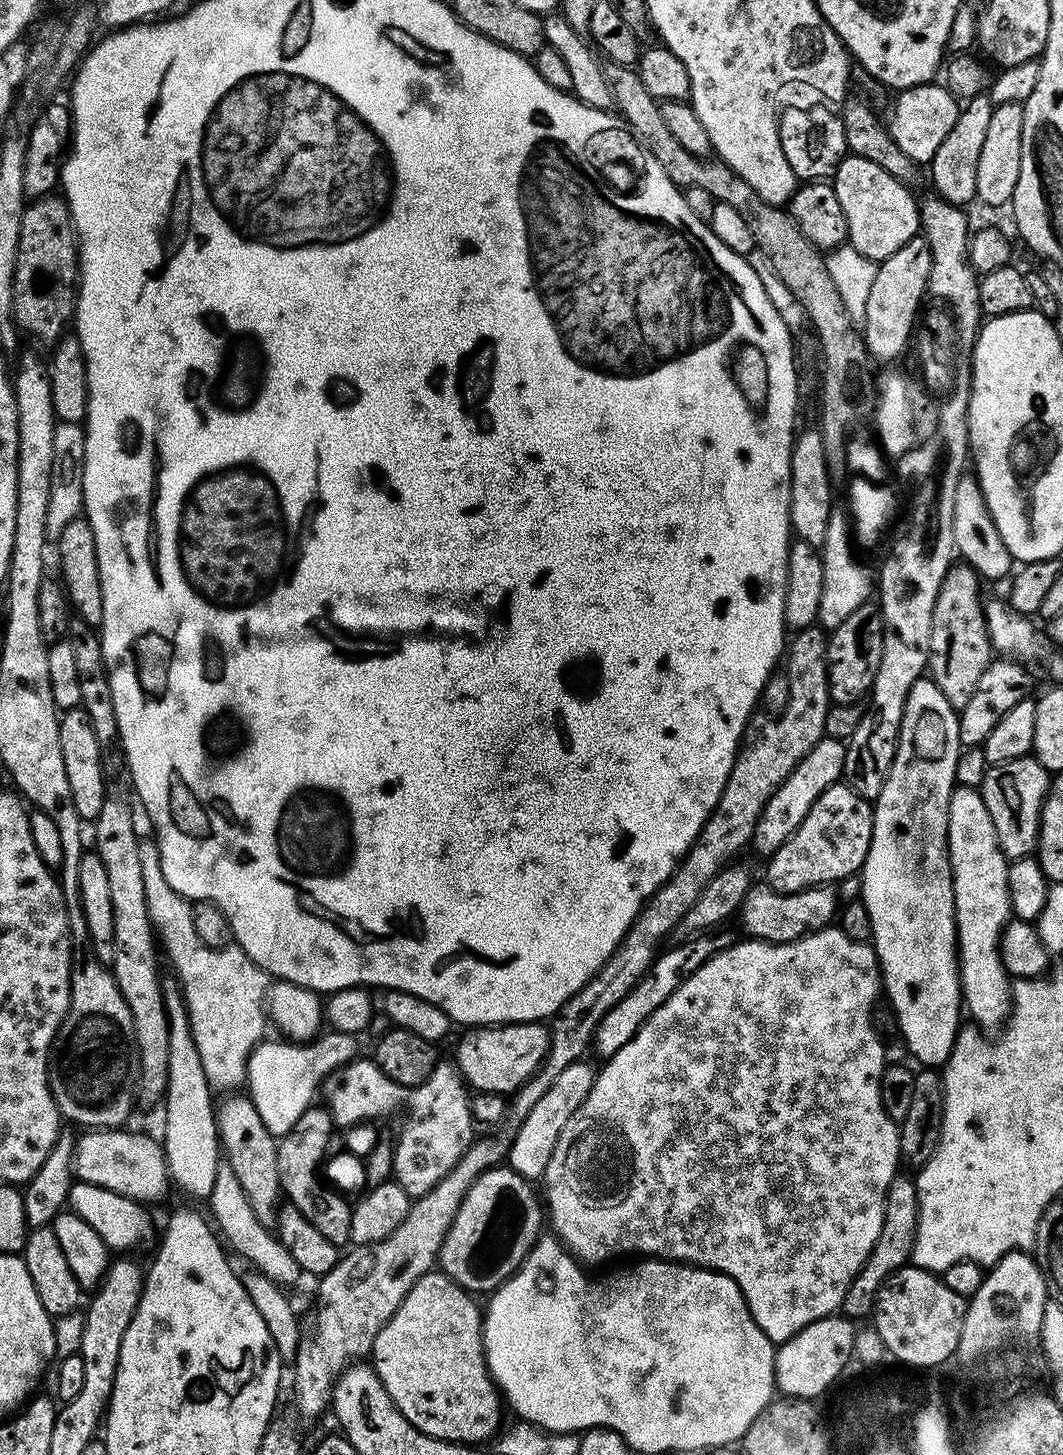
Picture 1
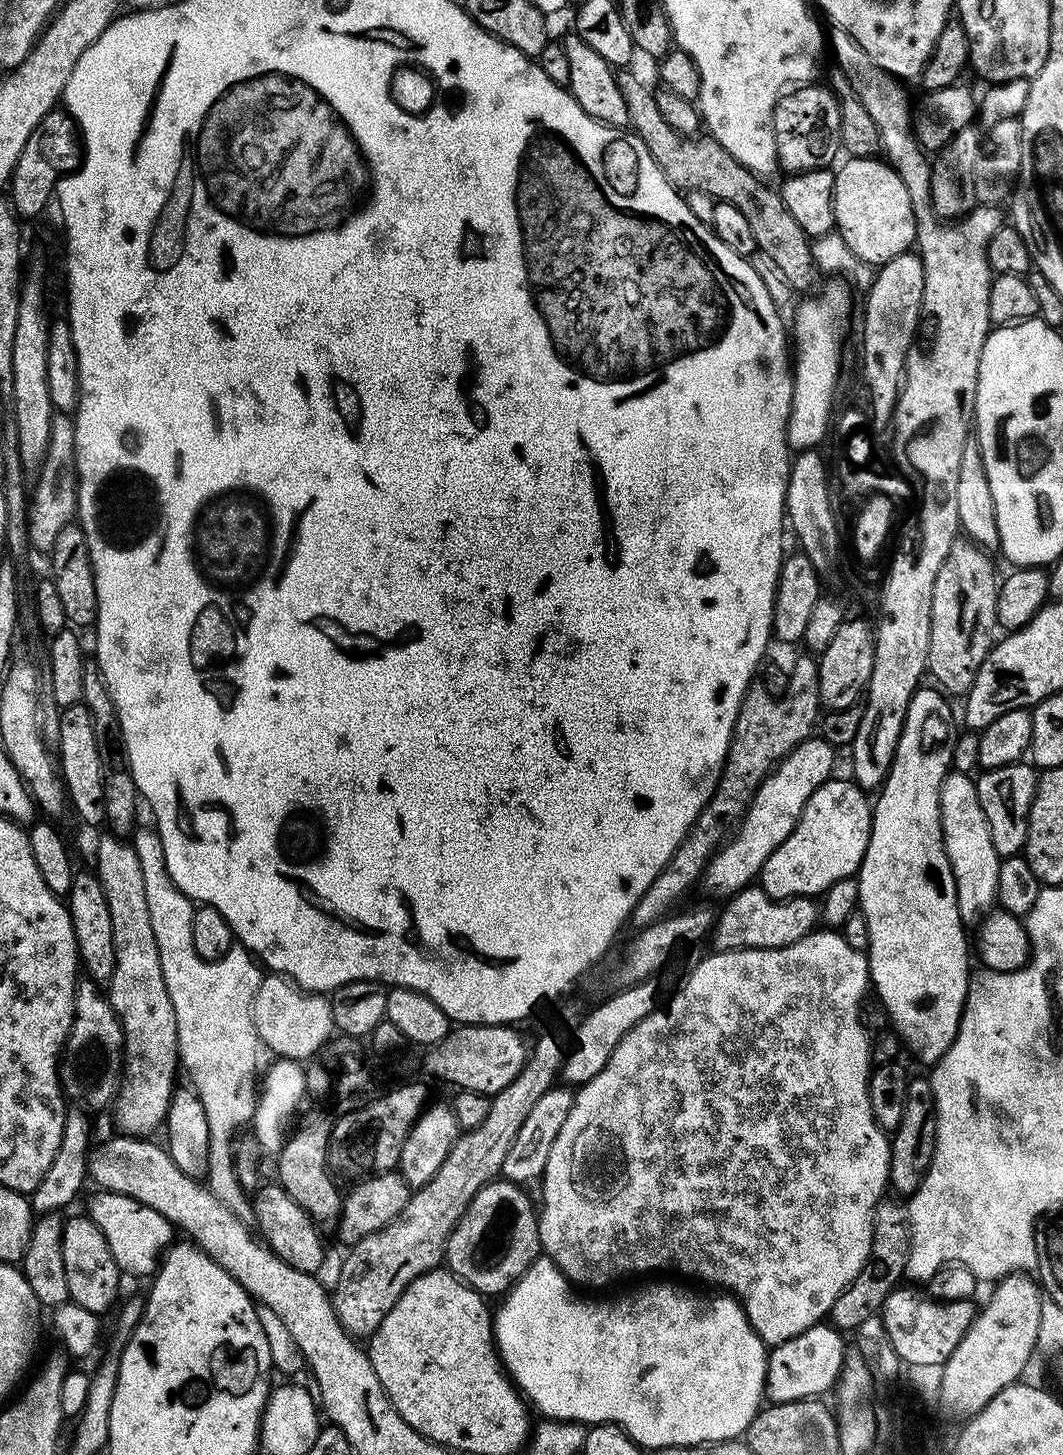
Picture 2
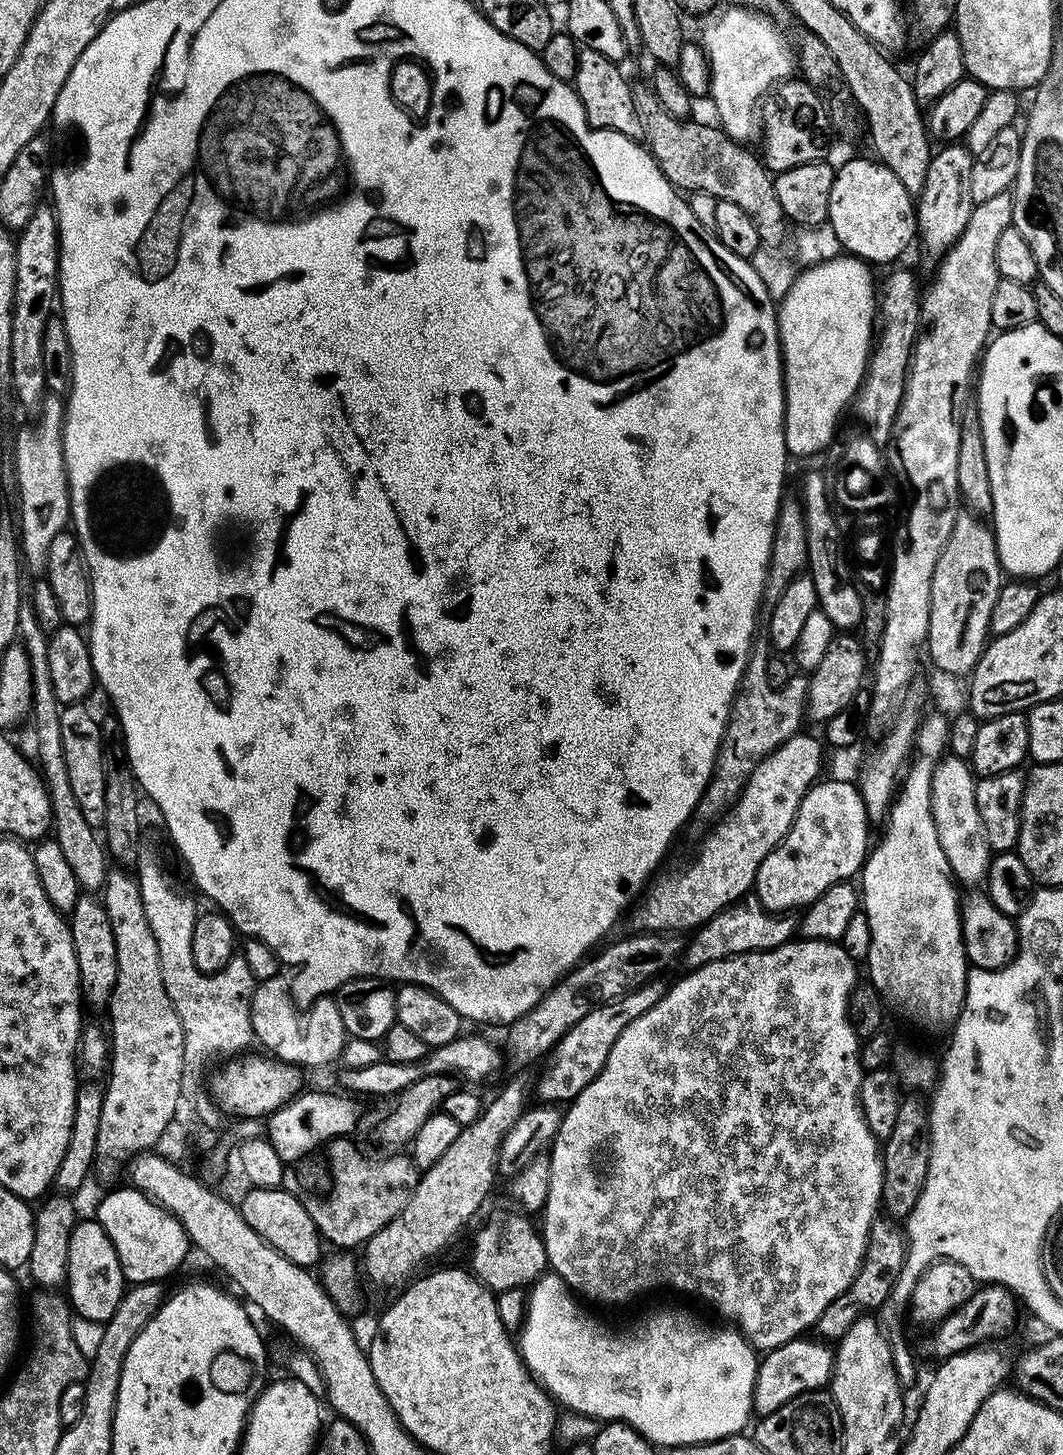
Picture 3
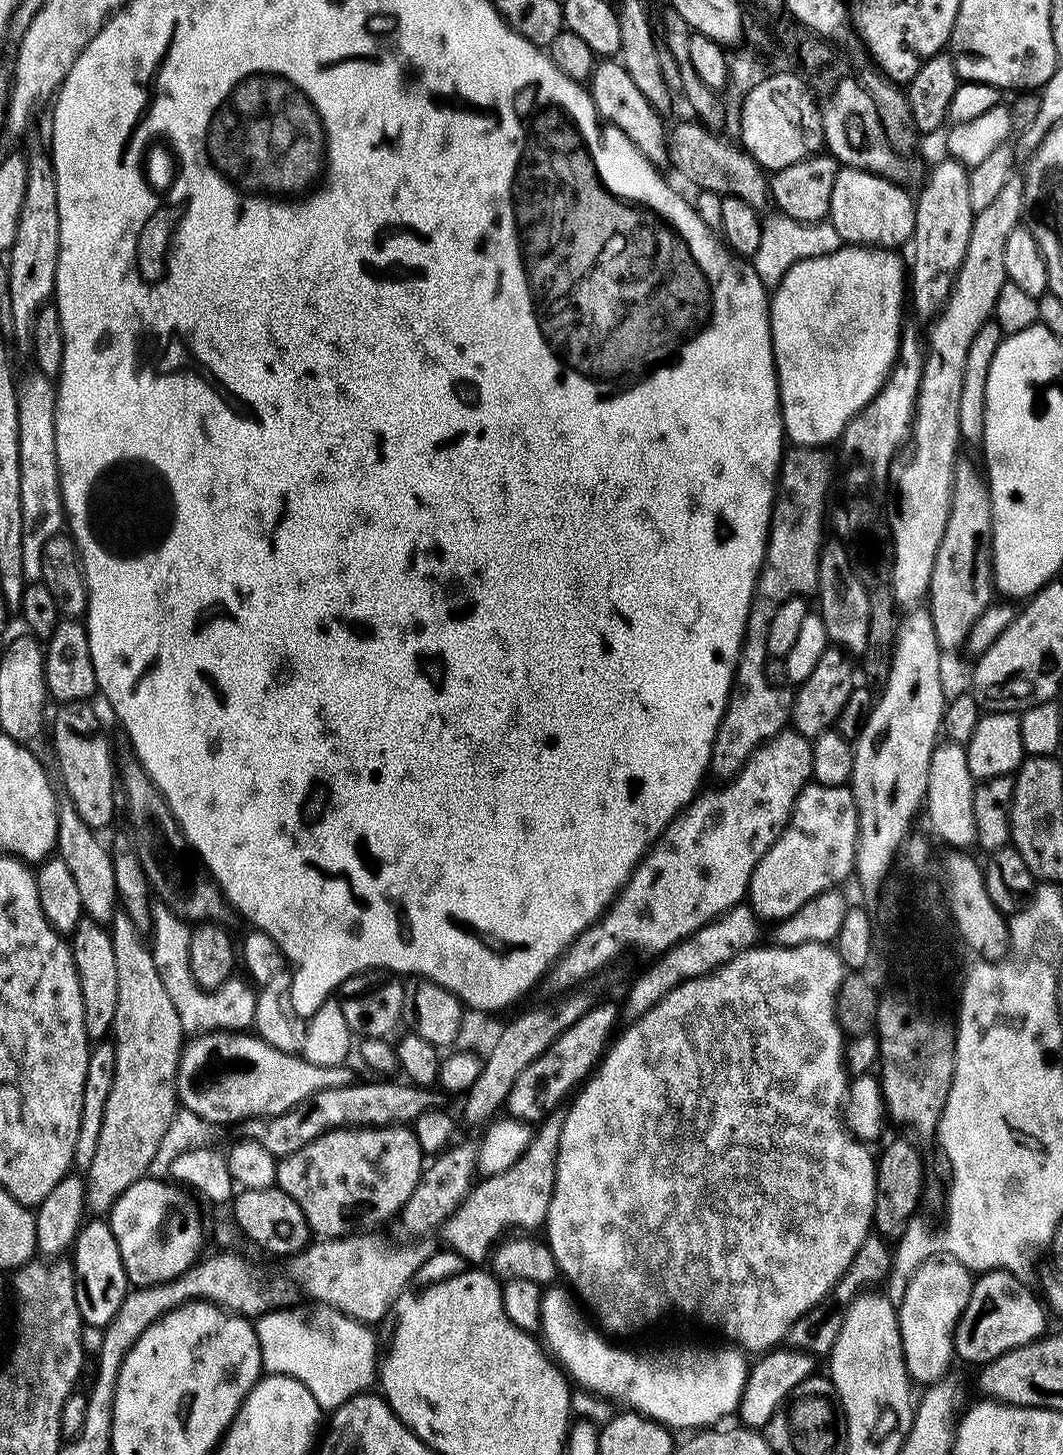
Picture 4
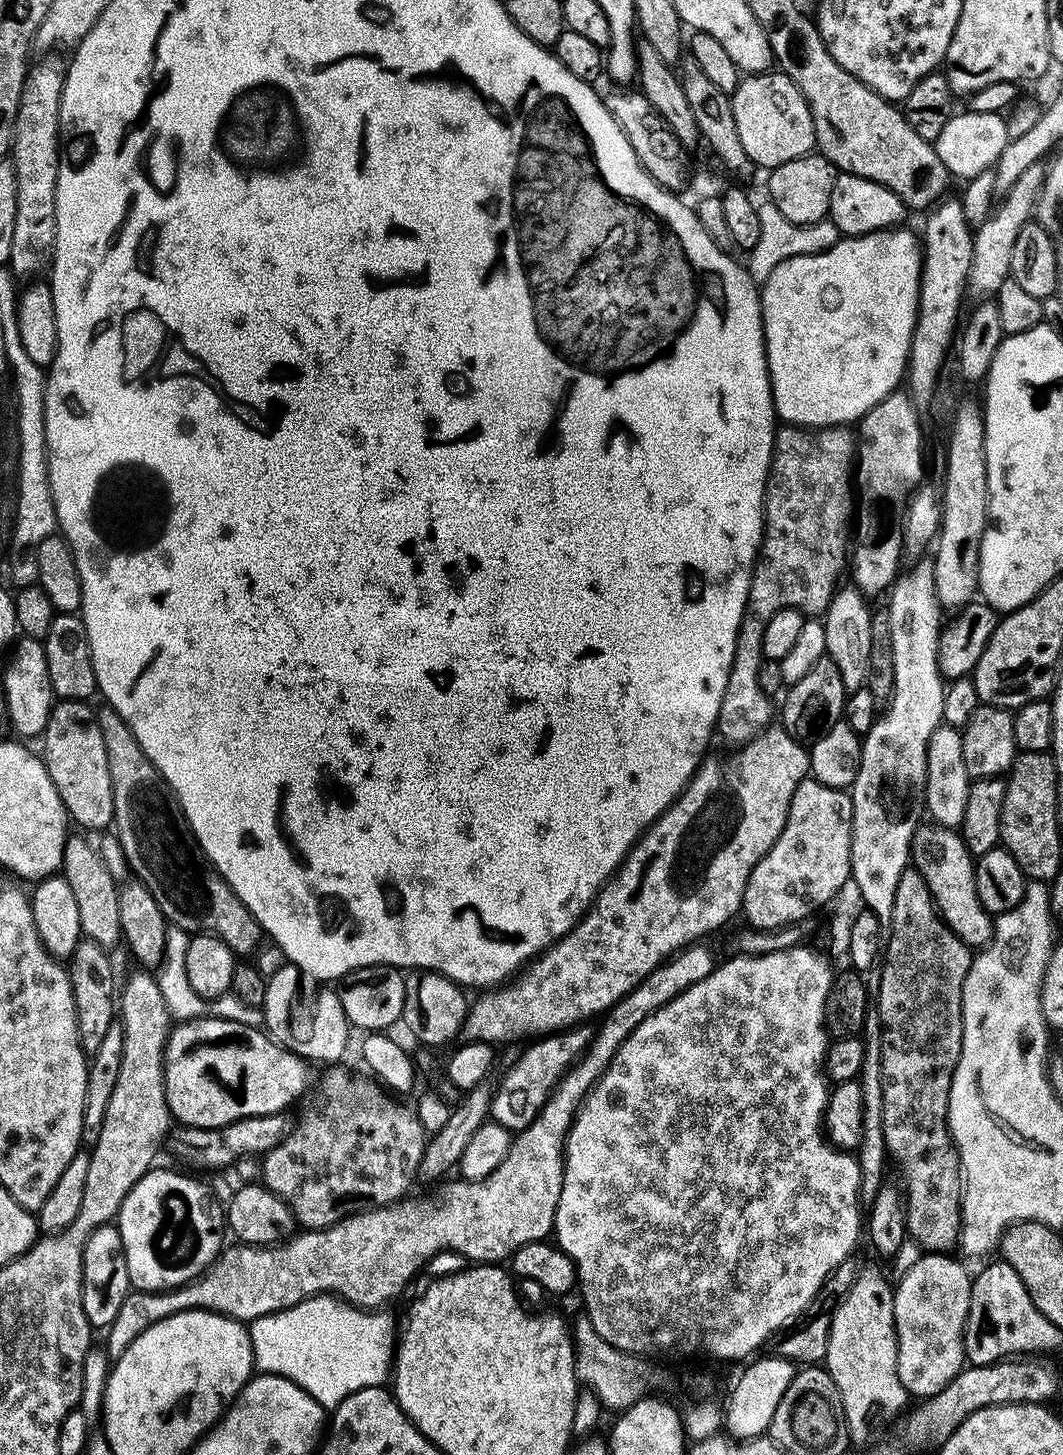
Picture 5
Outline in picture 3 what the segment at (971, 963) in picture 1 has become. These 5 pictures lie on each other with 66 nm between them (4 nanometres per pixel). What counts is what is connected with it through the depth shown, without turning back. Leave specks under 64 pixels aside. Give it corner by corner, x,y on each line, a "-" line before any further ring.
951,754
937,762
932,779
932,813
938,842
942,842
942,854
946,854
952,875
961,885
976,884
979,880
981,883
987,877
988,864
994,855
986,842
986,826
982,826
982,817
978,814
976,781
969,761

